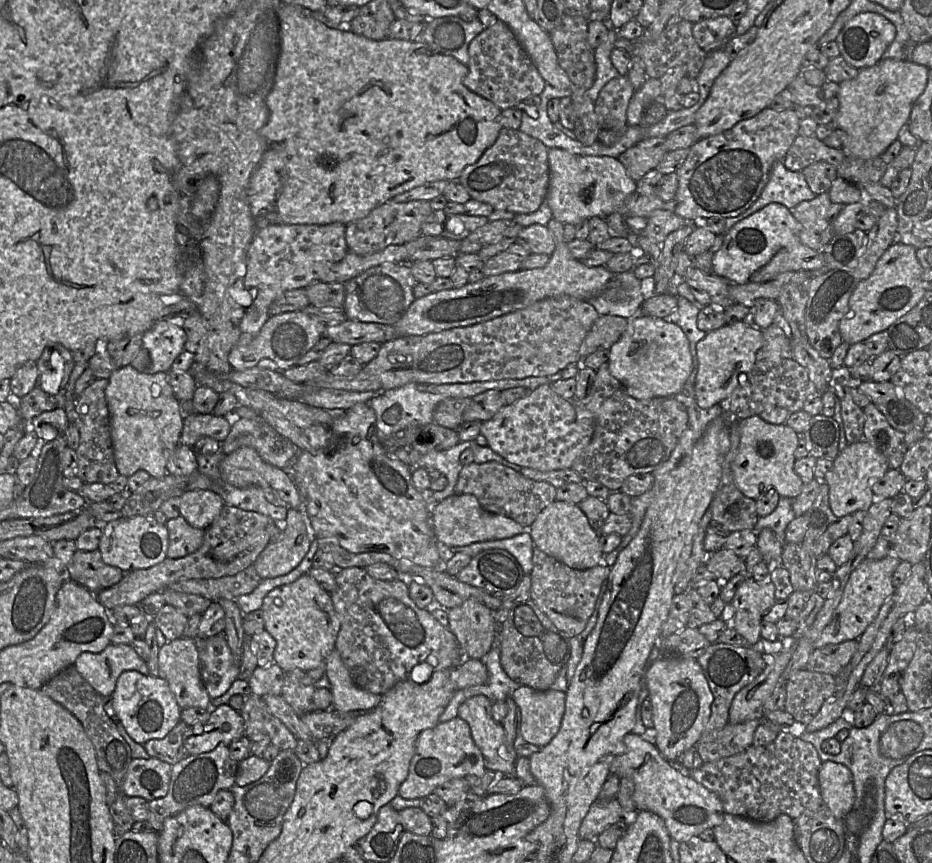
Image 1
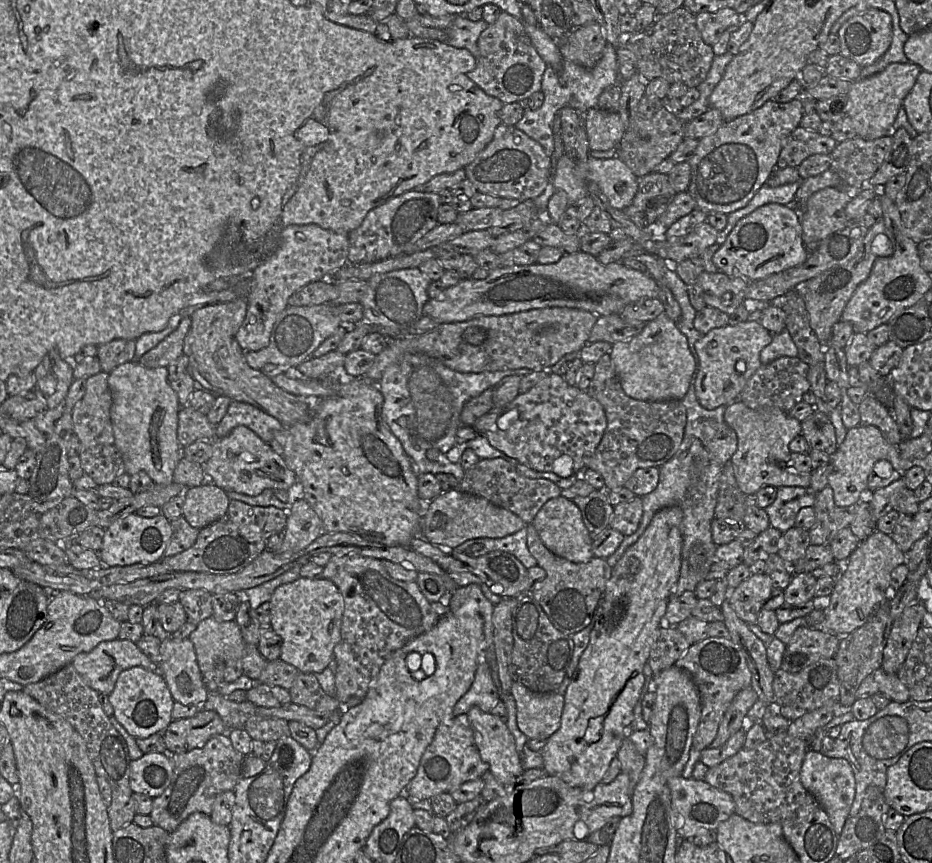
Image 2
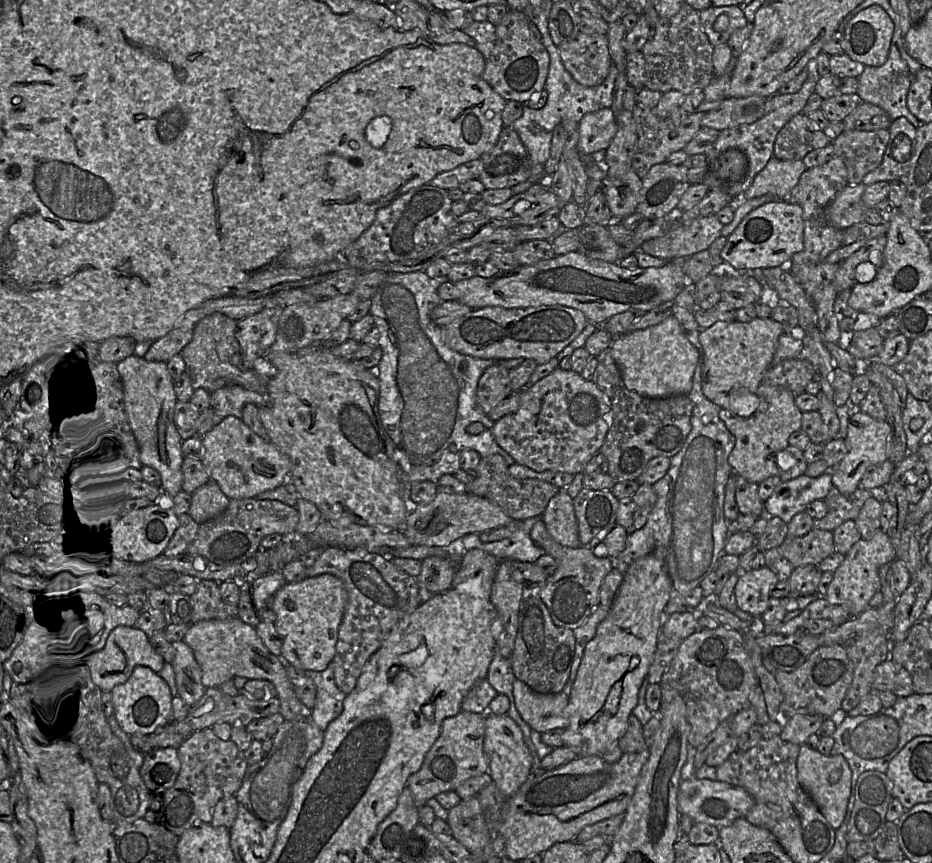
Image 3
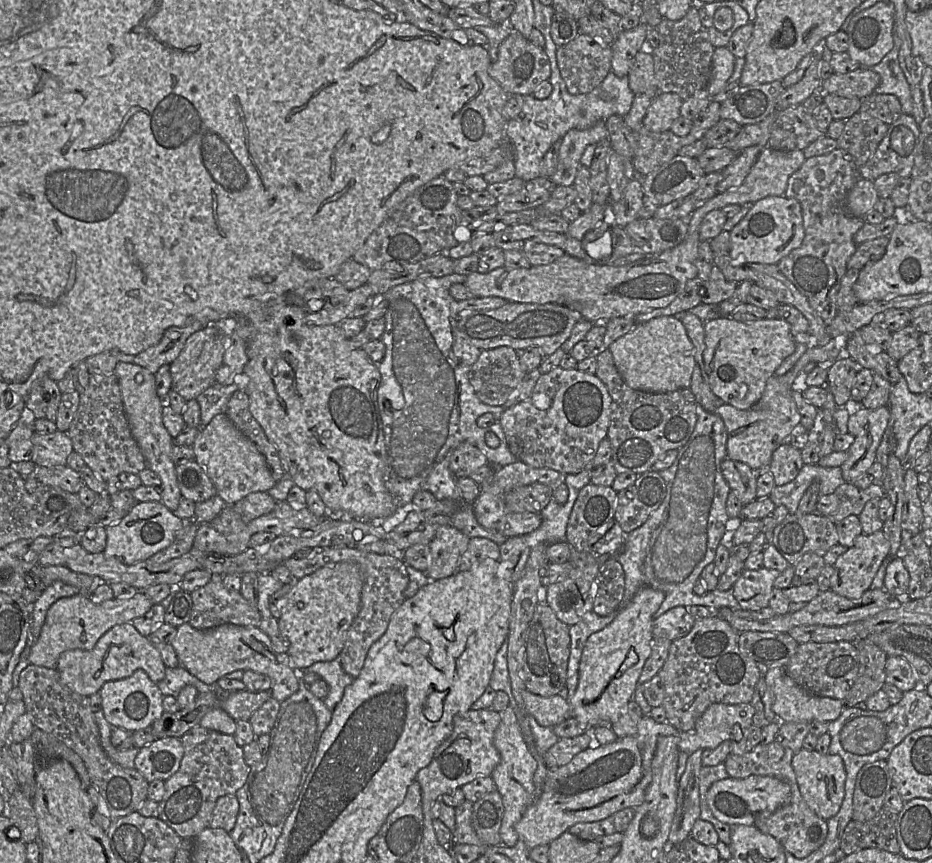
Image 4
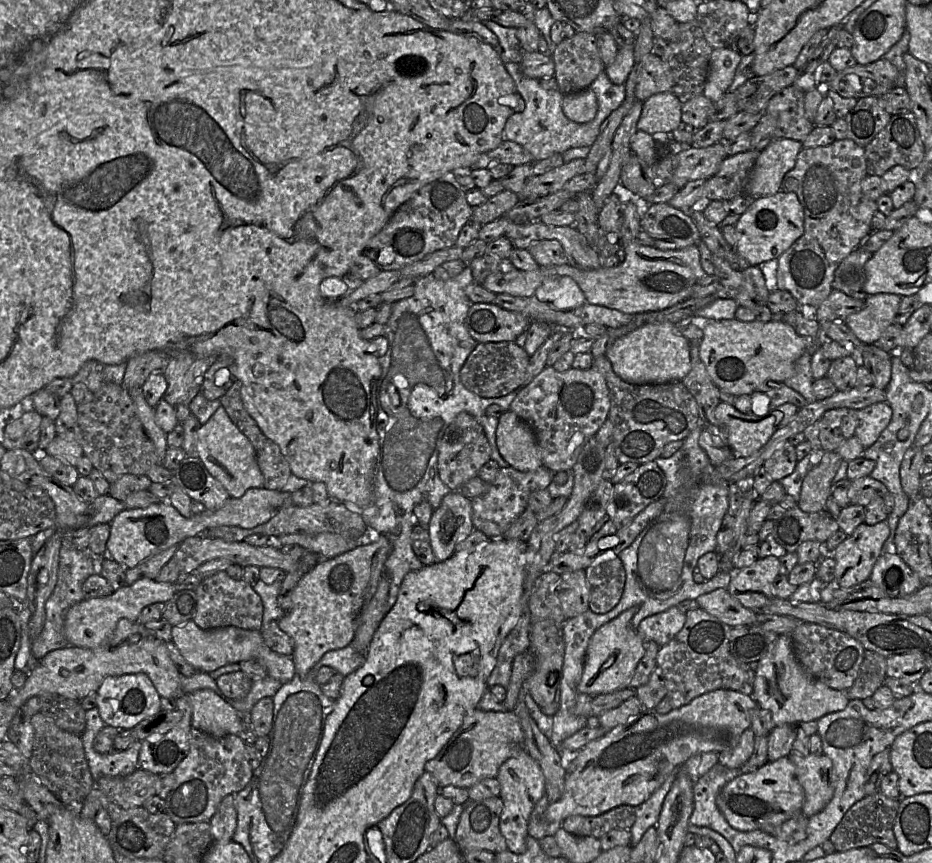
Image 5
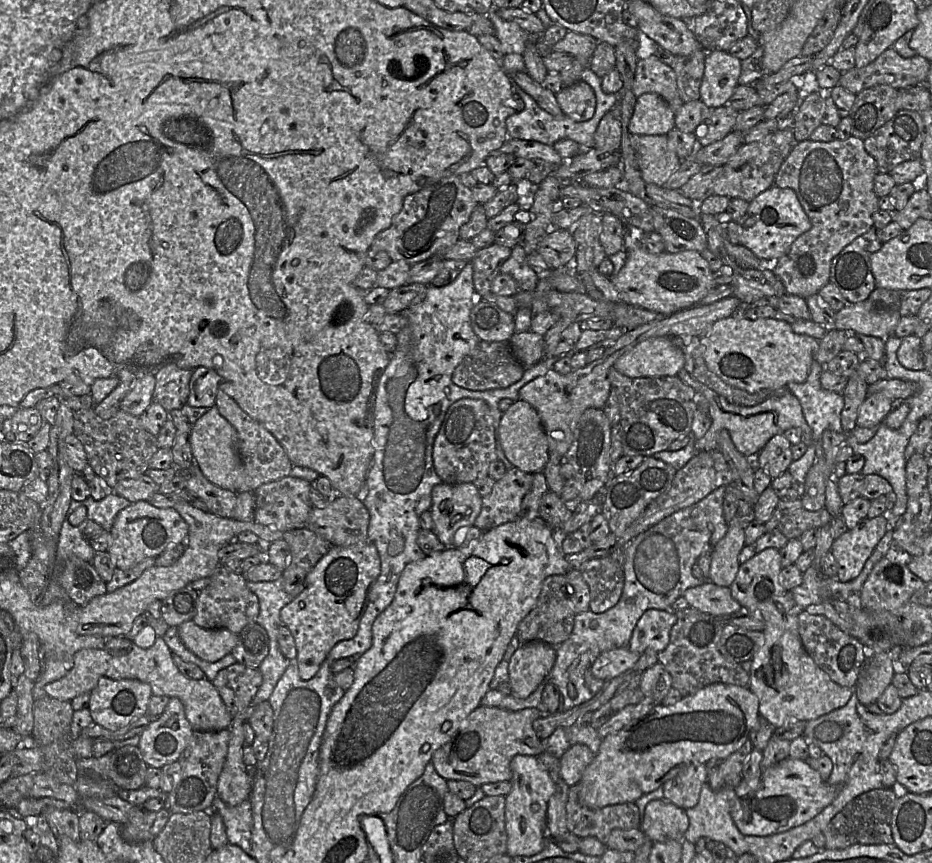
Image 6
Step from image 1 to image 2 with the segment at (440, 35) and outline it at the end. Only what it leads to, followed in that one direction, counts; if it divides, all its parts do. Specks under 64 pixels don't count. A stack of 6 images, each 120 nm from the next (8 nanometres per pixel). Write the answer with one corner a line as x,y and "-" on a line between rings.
462,15
455,16
451,24
445,29
445,42
453,47
468,49
477,59
479,56
477,41
487,27
488,23
482,19
472,21

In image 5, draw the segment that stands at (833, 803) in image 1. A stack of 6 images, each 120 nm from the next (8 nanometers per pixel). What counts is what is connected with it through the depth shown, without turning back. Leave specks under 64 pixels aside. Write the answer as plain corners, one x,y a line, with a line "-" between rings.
793,750
788,757
795,765
798,781
804,790
802,812
806,817
811,817
822,811
833,797
837,782
833,762
824,754
814,755
810,753
809,755
804,756

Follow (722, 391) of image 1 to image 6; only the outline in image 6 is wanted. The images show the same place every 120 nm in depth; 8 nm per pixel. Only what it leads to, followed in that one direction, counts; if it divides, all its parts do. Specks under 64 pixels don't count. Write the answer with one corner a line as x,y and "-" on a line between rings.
729,316
716,321
707,334
701,338
701,351
709,370
727,384
750,394
766,389
778,389
788,385
789,382
805,382
818,348
819,340
795,333
790,323
775,318
749,320
743,316

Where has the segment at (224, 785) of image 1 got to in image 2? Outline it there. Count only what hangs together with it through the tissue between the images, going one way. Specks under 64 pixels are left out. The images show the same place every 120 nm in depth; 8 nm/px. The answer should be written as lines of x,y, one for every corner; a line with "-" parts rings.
227,734
211,737
201,748
170,755
174,767
171,782
160,796
153,799
153,808
149,814
154,825
168,833
173,832
194,812
210,815
216,797
235,788
241,777
245,757
234,749

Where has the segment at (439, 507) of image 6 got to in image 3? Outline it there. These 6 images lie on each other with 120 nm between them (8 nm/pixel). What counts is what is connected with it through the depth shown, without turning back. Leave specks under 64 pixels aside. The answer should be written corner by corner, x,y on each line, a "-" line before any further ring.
461,539
454,541
455,552
447,557
430,556
422,561
421,572
415,577
418,586
436,594
451,588
455,573
466,553

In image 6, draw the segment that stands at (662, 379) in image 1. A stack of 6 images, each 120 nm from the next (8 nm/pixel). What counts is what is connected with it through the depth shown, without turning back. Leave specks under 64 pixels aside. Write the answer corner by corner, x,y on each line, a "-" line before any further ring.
661,336
644,340
620,356
614,368
631,378
676,376
684,368
683,352
672,342
671,337

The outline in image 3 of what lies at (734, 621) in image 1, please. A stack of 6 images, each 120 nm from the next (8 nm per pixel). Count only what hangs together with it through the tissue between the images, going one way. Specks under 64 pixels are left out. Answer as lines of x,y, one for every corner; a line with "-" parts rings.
768,567
742,572
734,589
738,608
754,617
761,617
778,582

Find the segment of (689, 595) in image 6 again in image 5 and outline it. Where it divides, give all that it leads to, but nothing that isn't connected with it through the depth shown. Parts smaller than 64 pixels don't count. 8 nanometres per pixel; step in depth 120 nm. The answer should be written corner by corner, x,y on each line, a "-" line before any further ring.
716,589
700,595
696,602
699,608
731,627
756,626
756,612
744,607
727,589

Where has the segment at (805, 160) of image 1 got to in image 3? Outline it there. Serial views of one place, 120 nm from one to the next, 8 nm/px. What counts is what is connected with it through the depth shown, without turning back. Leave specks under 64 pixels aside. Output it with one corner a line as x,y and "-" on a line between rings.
805,113
792,117
779,131
774,143
774,156
781,160
803,160
812,150
832,143

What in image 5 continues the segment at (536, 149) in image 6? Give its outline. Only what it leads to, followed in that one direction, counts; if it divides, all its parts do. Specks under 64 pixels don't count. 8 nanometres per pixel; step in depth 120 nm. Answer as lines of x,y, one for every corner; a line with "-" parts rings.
503,140
495,149
483,153
470,168
482,169
501,163
517,166
534,162
532,155
520,144

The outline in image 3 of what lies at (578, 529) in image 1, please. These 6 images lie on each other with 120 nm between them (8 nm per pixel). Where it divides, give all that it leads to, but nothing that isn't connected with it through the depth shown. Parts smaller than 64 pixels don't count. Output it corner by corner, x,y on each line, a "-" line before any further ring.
565,489
550,499
541,520
548,533
559,544
571,547
581,547
579,540
578,523
575,516
573,499

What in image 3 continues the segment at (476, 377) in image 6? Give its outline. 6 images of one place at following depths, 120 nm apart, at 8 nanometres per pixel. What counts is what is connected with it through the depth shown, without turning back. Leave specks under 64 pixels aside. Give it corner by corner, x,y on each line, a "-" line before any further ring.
495,361
493,365
484,371
477,384
477,405
486,415
513,392
510,386
510,370
503,365
503,362
504,361

